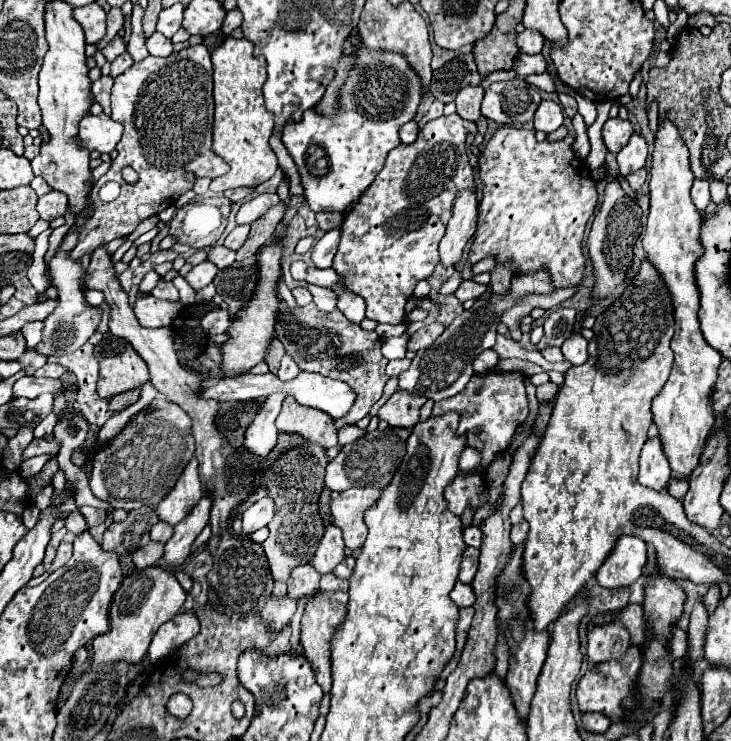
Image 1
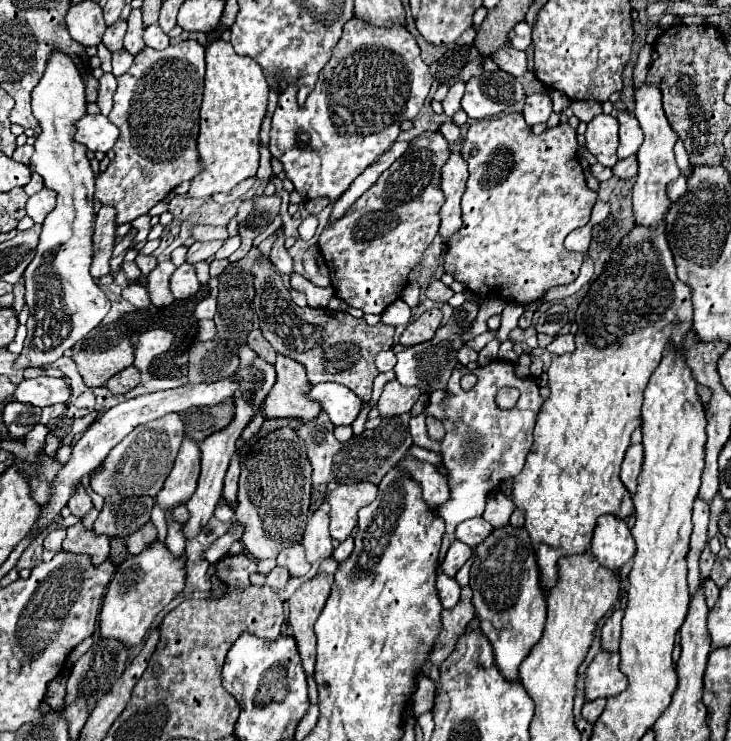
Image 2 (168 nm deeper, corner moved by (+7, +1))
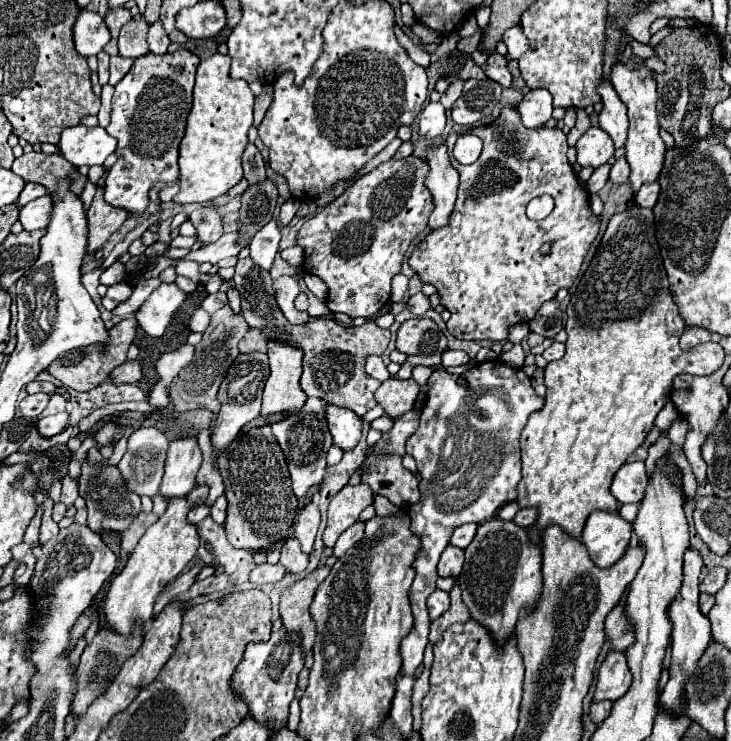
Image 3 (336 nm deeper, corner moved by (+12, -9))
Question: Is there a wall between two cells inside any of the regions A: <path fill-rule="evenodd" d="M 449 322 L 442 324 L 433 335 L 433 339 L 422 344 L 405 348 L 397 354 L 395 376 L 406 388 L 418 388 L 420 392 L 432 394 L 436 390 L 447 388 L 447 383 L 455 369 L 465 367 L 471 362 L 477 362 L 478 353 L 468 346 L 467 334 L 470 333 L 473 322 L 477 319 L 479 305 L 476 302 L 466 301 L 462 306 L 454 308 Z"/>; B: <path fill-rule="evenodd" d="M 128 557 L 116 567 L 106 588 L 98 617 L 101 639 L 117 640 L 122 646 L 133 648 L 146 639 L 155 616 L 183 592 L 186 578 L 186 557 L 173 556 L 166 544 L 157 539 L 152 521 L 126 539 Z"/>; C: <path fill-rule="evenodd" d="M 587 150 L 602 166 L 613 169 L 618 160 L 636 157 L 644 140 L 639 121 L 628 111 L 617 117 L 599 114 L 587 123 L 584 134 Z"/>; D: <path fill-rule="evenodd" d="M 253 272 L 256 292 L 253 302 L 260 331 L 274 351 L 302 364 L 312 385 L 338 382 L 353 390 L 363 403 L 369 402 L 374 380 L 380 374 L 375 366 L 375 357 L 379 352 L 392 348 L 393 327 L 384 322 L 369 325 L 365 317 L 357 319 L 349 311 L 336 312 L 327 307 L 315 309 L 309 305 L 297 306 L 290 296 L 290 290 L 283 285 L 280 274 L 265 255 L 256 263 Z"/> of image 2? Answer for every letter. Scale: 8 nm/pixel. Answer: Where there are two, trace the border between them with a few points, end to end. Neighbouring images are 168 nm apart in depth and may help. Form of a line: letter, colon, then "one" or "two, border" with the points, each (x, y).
A: two, border (467, 345), (464, 345), (455, 354), (461, 365)
B: two, border (157, 541), (151, 543), (143, 551), (134, 555), (128, 555)
C: two, border (616, 117), (619, 127), (617, 132), (618, 144), (615, 152), (618, 159)
D: one

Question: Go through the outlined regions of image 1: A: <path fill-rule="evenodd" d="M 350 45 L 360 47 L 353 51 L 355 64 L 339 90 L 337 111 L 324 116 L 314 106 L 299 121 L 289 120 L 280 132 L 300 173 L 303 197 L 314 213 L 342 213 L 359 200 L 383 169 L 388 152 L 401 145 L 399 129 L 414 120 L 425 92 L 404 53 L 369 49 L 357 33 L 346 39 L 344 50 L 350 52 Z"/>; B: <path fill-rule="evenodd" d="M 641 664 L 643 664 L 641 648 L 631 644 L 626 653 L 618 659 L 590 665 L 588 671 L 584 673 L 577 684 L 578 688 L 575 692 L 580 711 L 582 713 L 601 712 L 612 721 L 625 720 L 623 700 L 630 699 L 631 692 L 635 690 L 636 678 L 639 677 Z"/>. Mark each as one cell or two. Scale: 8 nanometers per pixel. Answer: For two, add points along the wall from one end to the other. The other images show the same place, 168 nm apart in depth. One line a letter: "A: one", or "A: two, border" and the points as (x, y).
A: one
B: one

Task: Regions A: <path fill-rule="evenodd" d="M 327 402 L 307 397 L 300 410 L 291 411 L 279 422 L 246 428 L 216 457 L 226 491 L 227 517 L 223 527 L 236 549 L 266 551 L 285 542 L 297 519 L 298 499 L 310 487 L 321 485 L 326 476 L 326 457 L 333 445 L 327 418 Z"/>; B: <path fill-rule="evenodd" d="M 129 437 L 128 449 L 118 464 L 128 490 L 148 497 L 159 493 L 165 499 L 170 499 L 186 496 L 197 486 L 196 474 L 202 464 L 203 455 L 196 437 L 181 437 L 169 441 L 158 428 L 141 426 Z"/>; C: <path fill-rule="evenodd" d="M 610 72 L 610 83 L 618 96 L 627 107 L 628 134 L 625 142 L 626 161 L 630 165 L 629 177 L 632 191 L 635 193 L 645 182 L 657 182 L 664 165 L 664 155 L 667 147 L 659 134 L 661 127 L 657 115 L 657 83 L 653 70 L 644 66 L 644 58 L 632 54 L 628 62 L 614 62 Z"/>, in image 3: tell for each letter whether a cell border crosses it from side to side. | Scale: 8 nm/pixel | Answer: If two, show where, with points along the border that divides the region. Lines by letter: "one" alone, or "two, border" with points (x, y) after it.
A: two, border (271, 425), (270, 429), (287, 466), (291, 492), (297, 499)
B: two, border (169, 441), (165, 450), (164, 471), (158, 488), (159, 492)
C: one

